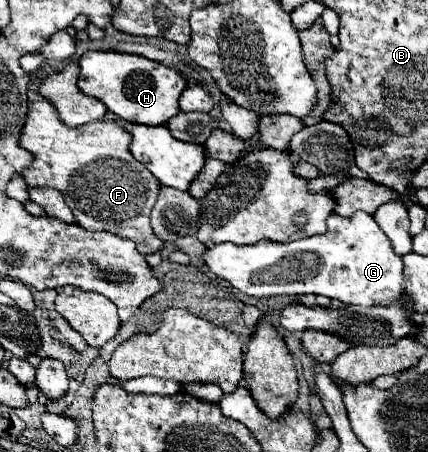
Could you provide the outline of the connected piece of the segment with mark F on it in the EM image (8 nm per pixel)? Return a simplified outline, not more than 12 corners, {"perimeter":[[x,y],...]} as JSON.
{"perimeter":[[39,99],[21,175],[61,191],[77,225],[163,249],[159,181],[115,121],[67,127]]}

